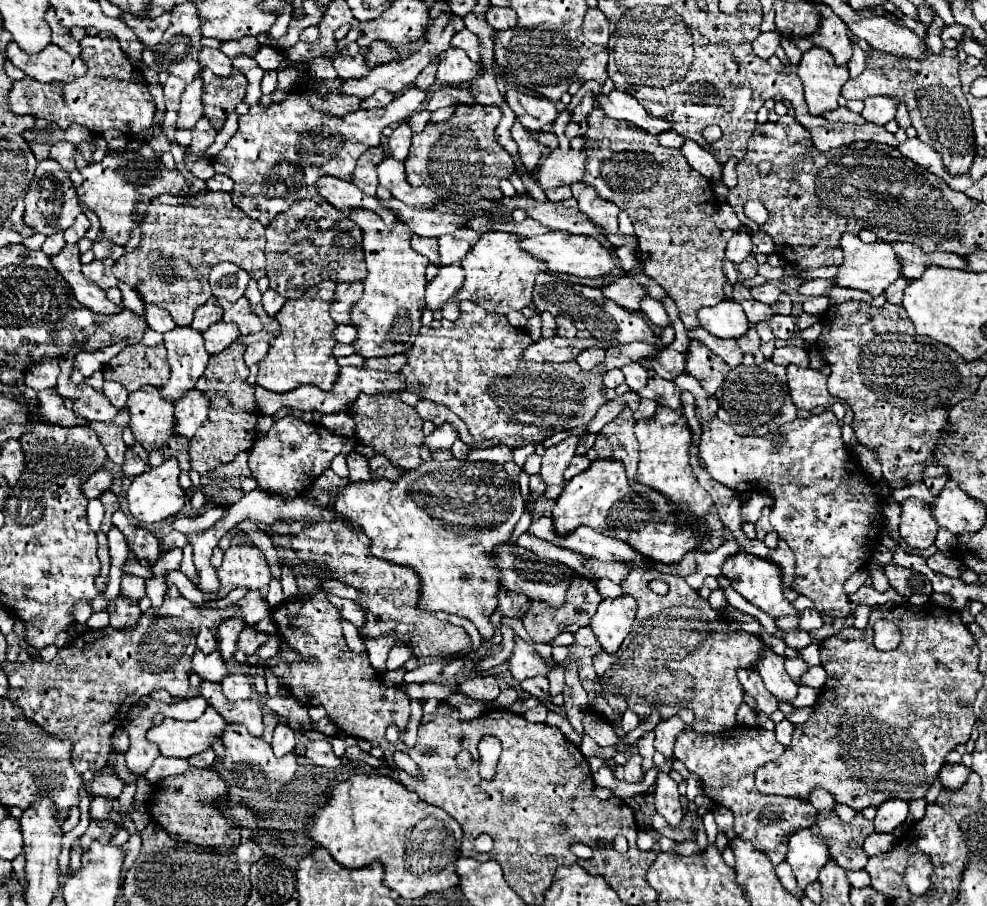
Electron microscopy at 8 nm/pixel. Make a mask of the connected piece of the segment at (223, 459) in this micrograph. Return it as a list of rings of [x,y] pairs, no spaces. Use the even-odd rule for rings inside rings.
[[[233,342],[227,350],[211,356],[201,380],[199,390],[211,398],[211,408],[219,414],[211,414],[207,422],[189,440],[191,468],[199,474],[207,474],[217,470],[219,466],[231,462],[241,450],[249,450],[255,442],[255,424],[259,418],[257,404],[253,400],[253,386],[247,382],[249,368],[243,362],[245,344]]]

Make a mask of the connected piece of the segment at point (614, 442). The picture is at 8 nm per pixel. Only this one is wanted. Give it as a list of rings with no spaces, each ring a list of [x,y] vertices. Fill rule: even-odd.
[[[627,406],[621,410],[621,414],[615,420],[603,426],[593,446],[599,458],[621,460],[629,480],[637,478],[637,438],[633,428],[635,428],[635,418],[631,408]]]

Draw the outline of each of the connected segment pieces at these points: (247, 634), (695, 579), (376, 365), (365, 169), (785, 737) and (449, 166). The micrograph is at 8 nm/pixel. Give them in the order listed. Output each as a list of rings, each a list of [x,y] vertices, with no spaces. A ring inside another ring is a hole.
[[[245,626],[239,640],[237,640],[237,650],[245,654],[255,654],[255,650],[267,640],[267,634],[263,632],[253,632],[251,626]]]
[[[725,542],[723,546],[719,546],[713,552],[697,552],[696,553],[696,569],[695,572],[685,577],[686,582],[691,588],[698,590],[703,586],[703,581],[707,576],[719,576],[721,574],[721,566],[725,564],[725,560],[729,556],[733,556],[737,552],[735,542]]]
[[[399,354],[399,356],[389,356],[389,358],[365,358],[365,364],[363,364],[363,368],[397,374],[397,372],[399,372],[399,368],[401,368],[403,364],[405,364],[405,360],[403,360],[403,354]]]
[[[371,148],[357,160],[357,166],[355,166],[355,172],[353,172],[353,184],[369,196],[375,196],[375,190],[379,186],[377,176],[375,176],[377,160],[383,160],[383,150]]]
[[[785,718],[783,722],[779,722],[777,724],[777,728],[775,728],[775,734],[777,734],[777,740],[783,744],[783,746],[787,746],[787,744],[791,744],[791,734],[793,734],[793,724]]]
[[[463,104],[447,122],[429,122],[421,134],[413,136],[413,144],[405,160],[407,182],[413,186],[429,186],[439,198],[463,200],[463,204],[481,198],[501,200],[503,192],[499,182],[509,178],[515,164],[511,154],[495,140],[499,120],[501,110],[497,106]]]

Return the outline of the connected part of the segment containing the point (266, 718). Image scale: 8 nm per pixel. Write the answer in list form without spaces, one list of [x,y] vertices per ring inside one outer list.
[[[265,712],[265,714],[263,714],[263,724],[265,724],[263,740],[270,743],[271,736],[273,736],[273,728],[275,728],[275,724],[277,724],[277,718],[275,718],[275,714],[273,714],[273,712]]]

